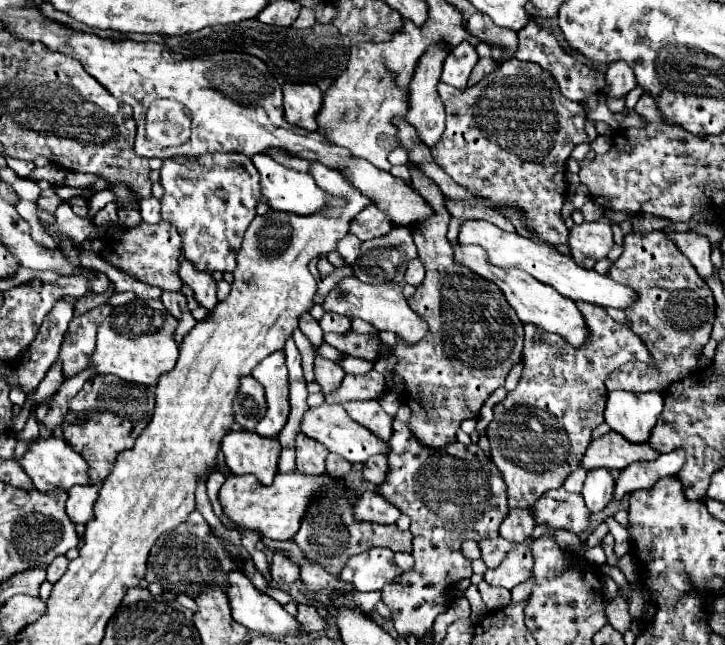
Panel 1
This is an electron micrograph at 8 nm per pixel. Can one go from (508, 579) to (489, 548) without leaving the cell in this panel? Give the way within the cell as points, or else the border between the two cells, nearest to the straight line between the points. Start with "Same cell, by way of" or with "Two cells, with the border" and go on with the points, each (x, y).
Two cells, with the border (488, 570), (497, 568), (503, 562), (503, 559), (507, 556), (508, 550), (510, 550), (510, 548), (513, 548), (514, 546), (519, 546), (521, 543)

